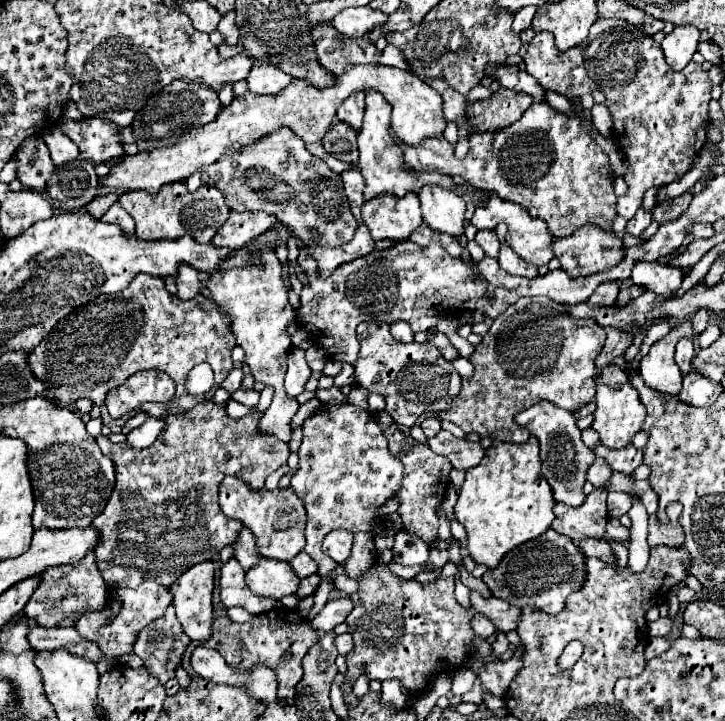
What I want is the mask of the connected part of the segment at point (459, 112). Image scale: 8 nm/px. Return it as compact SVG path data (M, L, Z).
M425 78L425 82L429 84L429 86L433 86L439 94L441 94L441 98L443 98L443 114L445 114L445 118L447 120L453 120L453 122L461 122L461 118L467 114L467 100L465 100L465 96L463 94L459 94L459 92L455 92L443 78L435 78L435 80L431 80L431 78Z

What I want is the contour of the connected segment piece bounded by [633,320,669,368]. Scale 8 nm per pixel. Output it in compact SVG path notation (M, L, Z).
M669 320L655 322L655 324L651 324L651 328L647 328L645 340L643 340L643 344L641 344L641 350L639 350L639 354L635 356L635 360L633 360L633 368L639 368L641 358L643 358L643 356L649 352L649 348L651 348L657 340L661 340L667 332L669 332Z

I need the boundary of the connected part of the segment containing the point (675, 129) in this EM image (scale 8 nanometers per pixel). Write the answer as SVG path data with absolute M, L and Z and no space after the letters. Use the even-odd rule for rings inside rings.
M599 18L591 26L587 40L579 48L571 48L571 52L559 52L551 32L539 32L523 62L527 74L547 90L579 98L599 88L607 96L605 104L615 122L615 142L629 158L629 172L623 176L629 190L617 200L617 214L627 220L635 216L645 190L679 180L707 142L709 74L697 62L675 72L667 66L661 46L625 20Z

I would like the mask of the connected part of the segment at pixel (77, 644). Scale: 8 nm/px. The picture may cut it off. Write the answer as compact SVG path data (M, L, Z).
M29 628L27 630L27 640L33 650L59 650L67 648L73 656L81 656L89 662L97 662L103 658L99 652L99 646L95 642L83 640L75 628Z

